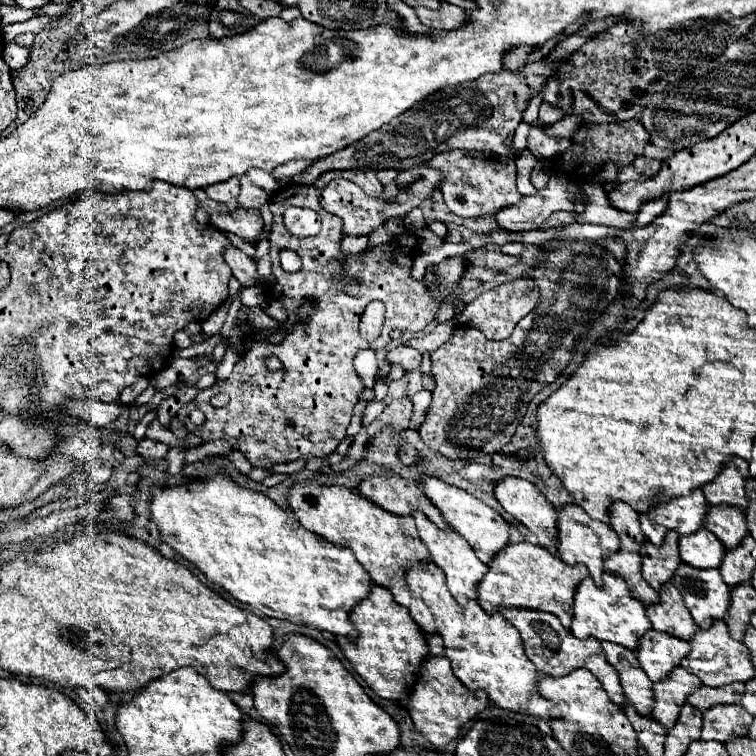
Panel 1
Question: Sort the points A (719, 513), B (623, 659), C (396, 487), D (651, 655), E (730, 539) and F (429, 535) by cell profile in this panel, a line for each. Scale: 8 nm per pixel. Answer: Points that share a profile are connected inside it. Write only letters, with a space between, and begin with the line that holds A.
A E
B
C
D
F

